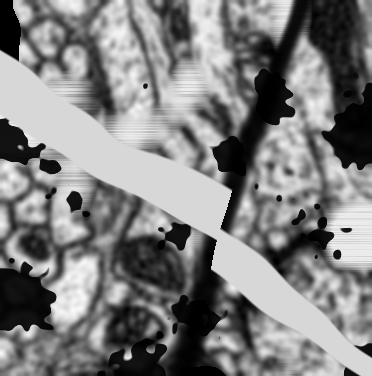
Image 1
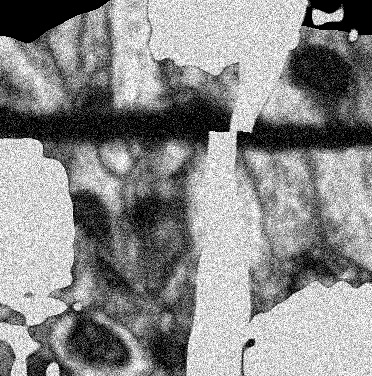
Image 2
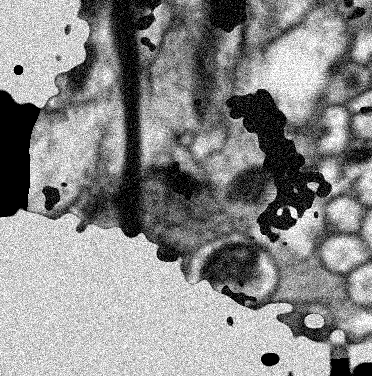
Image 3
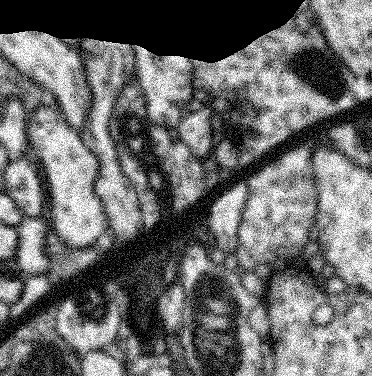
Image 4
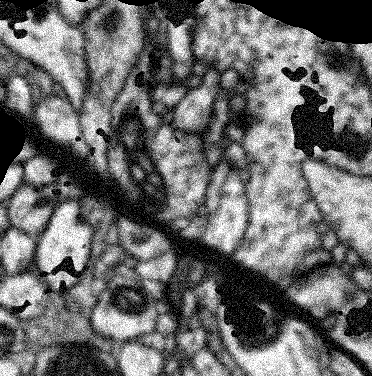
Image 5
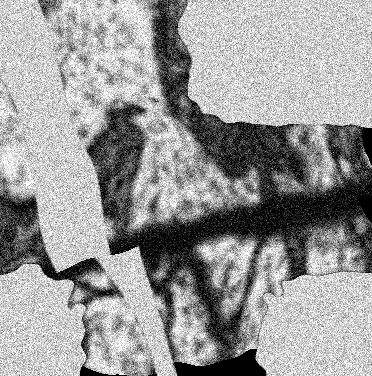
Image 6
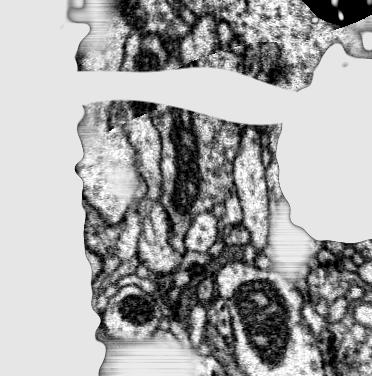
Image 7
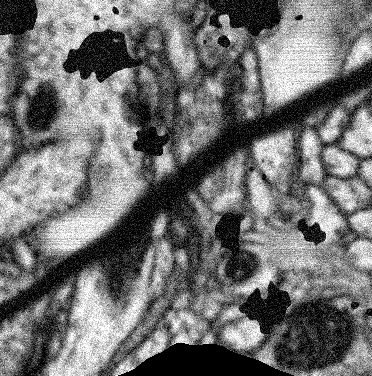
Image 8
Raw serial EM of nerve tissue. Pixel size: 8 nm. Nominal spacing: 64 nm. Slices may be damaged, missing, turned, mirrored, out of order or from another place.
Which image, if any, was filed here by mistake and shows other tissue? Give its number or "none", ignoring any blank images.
6

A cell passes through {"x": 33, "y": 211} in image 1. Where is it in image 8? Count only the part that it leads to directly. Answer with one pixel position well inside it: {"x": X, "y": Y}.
{"x": 338, "y": 164}

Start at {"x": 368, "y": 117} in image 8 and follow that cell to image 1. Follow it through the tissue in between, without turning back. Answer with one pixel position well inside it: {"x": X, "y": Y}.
{"x": 12, "y": 181}

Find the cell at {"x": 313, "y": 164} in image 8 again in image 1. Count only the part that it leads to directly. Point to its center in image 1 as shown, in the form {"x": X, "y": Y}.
{"x": 68, "y": 227}

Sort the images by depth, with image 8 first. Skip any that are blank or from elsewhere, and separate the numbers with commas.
8, 7, 5, 4, 3, 2, 1

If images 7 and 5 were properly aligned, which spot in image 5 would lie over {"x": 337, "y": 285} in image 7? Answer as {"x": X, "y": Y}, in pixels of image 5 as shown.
{"x": 326, "y": 291}

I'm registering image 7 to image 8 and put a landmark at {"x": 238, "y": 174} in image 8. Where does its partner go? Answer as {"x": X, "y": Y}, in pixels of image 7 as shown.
{"x": 147, "y": 229}

